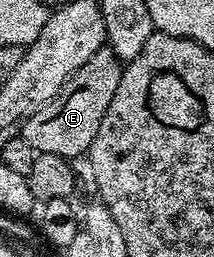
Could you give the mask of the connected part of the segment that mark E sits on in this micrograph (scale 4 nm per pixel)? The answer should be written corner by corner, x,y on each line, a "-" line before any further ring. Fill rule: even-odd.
104,47
77,69
60,87
60,91
36,115
32,115
20,126
20,136
32,147
35,153
51,153
67,159
75,159
87,152
96,139
96,131
100,131
100,123
104,123
104,115
108,111
108,103
112,103
112,95
116,95
116,87
120,87
120,79
124,63
114,50

